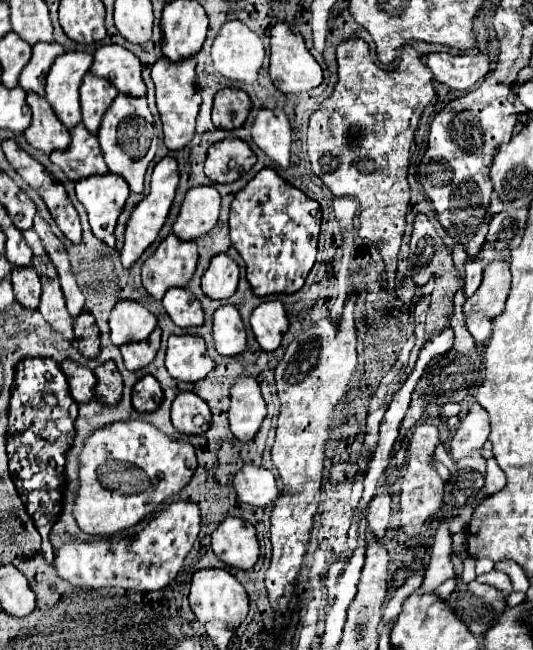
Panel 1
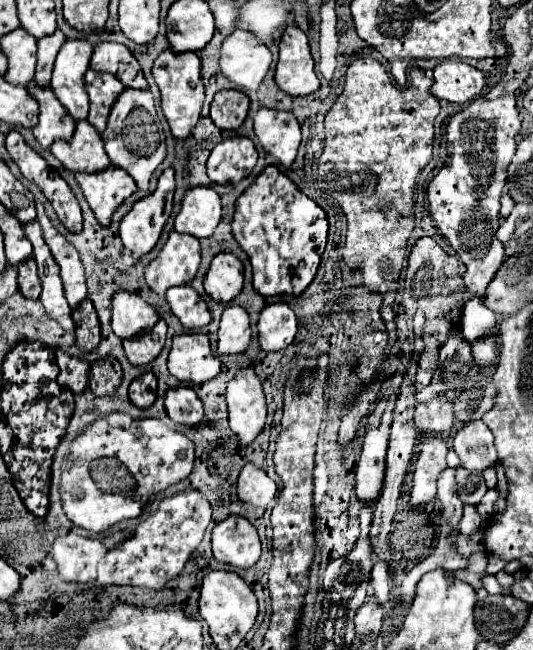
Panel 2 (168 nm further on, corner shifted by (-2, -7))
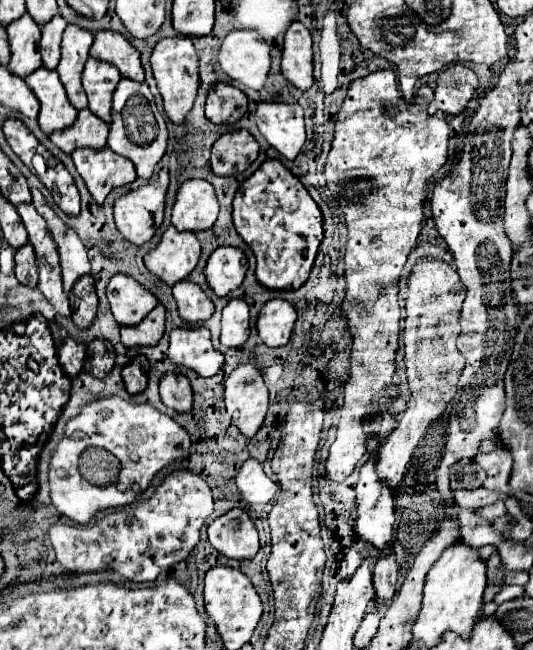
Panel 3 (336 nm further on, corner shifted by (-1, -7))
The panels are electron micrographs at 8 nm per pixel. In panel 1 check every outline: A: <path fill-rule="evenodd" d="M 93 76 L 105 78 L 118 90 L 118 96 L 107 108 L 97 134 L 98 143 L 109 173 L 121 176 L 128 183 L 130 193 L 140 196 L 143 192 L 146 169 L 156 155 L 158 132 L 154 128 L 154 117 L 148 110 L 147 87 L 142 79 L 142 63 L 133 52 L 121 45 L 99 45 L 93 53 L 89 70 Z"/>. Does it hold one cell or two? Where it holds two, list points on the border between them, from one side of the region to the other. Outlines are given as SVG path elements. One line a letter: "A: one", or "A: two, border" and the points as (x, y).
A: two, border (118, 93), (124, 93), (132, 97), (144, 97)

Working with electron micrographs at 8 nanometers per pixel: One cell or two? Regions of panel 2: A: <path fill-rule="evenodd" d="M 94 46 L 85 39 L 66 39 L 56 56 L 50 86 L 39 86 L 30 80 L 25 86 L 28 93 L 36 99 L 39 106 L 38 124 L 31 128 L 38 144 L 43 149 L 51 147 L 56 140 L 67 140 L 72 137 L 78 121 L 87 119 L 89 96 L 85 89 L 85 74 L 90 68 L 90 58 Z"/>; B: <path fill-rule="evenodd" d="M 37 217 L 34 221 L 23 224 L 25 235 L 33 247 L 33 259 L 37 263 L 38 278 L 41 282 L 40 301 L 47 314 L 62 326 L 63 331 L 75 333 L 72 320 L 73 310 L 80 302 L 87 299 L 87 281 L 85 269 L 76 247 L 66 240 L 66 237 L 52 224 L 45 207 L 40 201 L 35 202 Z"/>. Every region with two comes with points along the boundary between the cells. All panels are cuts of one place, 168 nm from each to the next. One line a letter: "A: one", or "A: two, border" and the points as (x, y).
A: two, border (50, 86), (57, 100), (77, 121)
B: two, border (36, 219), (40, 225), (44, 241), (59, 267), (65, 299), (73, 309)

